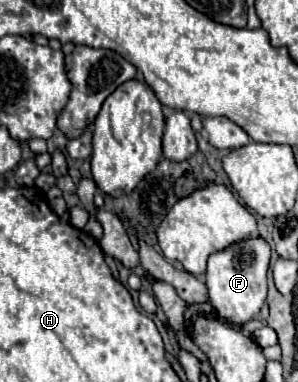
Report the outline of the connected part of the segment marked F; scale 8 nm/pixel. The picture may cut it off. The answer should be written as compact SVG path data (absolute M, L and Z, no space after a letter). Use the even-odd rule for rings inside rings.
M264 237L246 239L208 257L206 287L210 291L210 303L220 317L240 325L260 313L266 301L266 271L270 261L270 245Z

